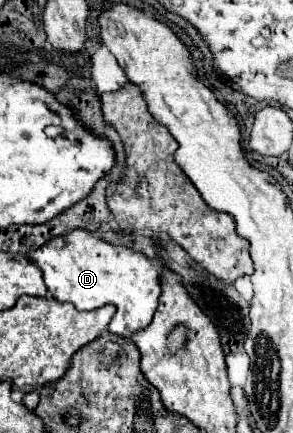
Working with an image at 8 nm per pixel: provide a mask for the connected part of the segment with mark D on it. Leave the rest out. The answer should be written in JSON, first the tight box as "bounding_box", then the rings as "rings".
{"bounding_box":[29,229,161,339],"rings":[[[73,229],[67,235],[49,239],[49,243],[33,249],[29,259],[43,271],[49,293],[63,303],[73,303],[79,311],[91,311],[113,303],[117,313],[113,317],[113,333],[125,339],[133,331],[151,323],[157,299],[161,295],[159,275],[161,267],[155,259],[145,257],[123,245],[111,245],[101,235],[89,229]]]}

